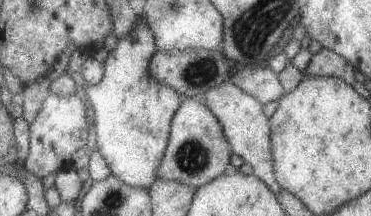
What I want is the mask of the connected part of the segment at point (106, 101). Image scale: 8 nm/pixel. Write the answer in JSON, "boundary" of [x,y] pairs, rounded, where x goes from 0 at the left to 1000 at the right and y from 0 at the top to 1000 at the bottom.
{"boundary":[[[377,79],[369,134],[345,171],[321,185],[286,278],[280,370],[261,394],[235,394],[229,421],[253,505],[261,616],[259,681],[288,741],[302,801],[321,815],[340,852],[396,875],[420,838],[434,731],[450,690],[464,551],[485,486],[485,440],[466,407],[423,384],[399,329],[399,292],[420,236],[407,134]]]}

